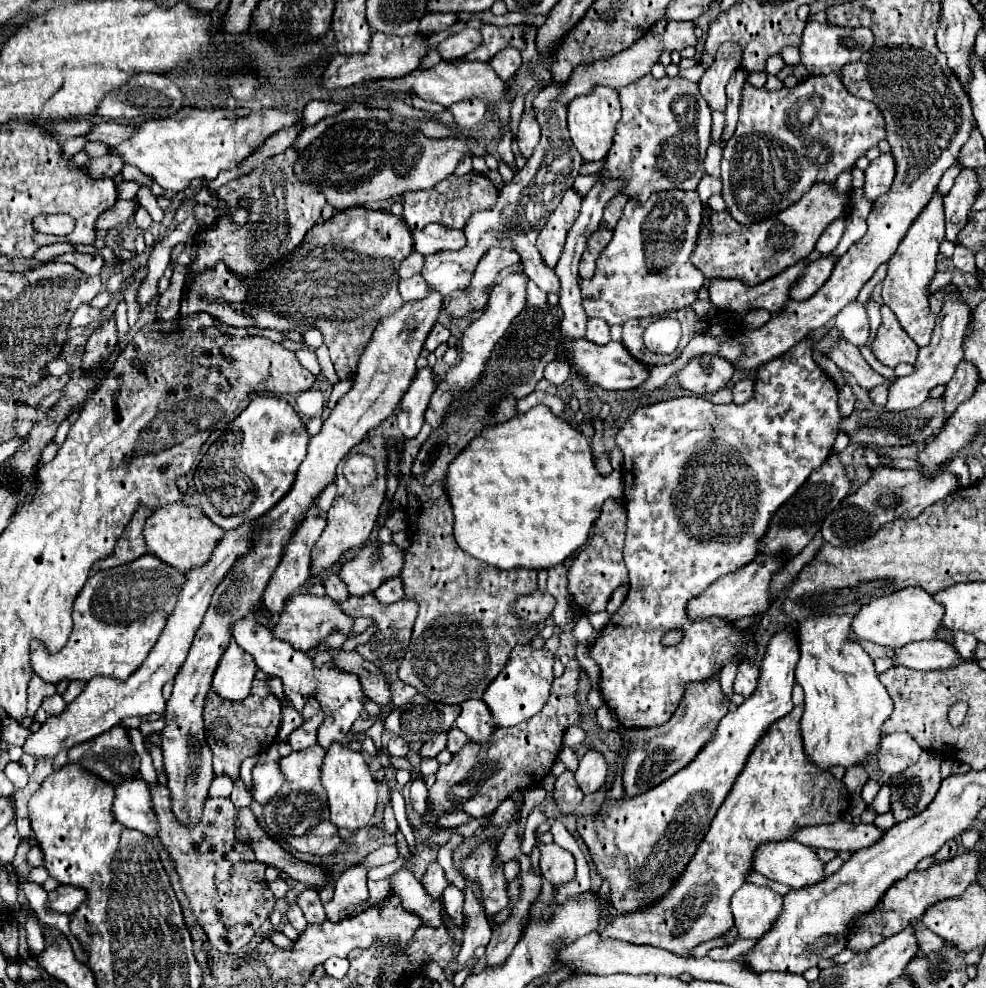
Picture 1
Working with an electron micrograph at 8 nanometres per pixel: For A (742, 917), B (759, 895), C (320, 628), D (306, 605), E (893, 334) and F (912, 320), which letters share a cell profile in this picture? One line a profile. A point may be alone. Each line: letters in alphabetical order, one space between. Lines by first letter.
A B
C D
E
F

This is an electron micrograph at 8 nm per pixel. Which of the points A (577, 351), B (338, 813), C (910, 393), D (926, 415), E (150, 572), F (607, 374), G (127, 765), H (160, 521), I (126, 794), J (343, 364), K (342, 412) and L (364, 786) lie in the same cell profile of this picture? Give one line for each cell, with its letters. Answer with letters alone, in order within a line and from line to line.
A F
B L
C
D
E
G
H
I
J
K

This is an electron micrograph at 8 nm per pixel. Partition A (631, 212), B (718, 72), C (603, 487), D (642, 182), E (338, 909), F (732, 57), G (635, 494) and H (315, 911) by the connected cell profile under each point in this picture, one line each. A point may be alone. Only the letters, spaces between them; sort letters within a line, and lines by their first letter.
A
B F
C
D
E
G
H

